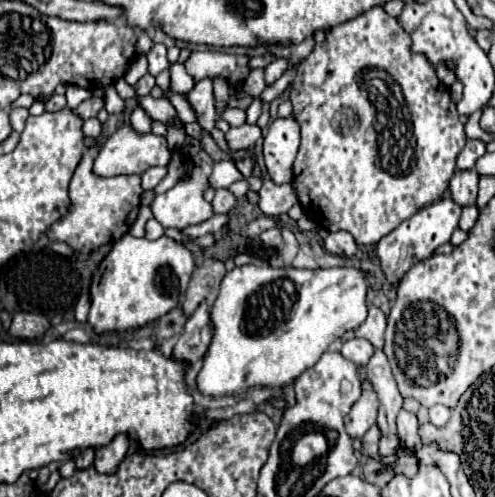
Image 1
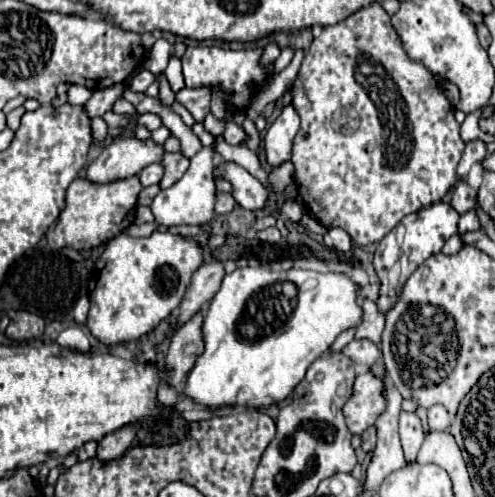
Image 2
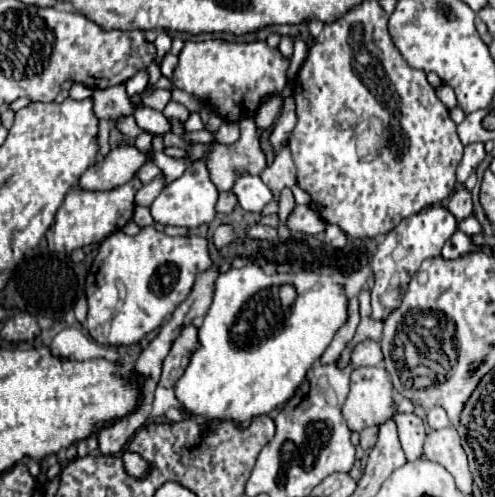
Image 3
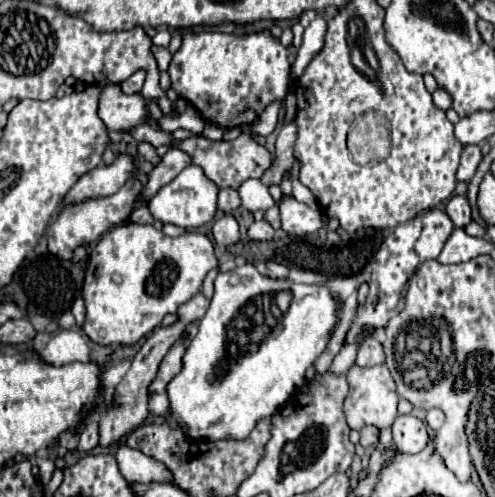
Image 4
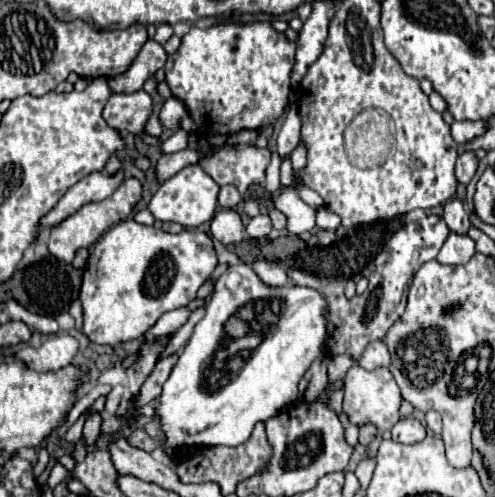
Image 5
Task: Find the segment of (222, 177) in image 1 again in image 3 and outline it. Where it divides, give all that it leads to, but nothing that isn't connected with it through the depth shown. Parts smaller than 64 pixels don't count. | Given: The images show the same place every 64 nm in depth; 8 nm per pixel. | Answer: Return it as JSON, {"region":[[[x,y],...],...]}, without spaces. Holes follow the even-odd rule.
{"region":[[[242,174],[236,180],[232,192],[238,196],[240,206],[248,212],[262,212],[262,208],[268,206],[274,198],[270,188],[260,180],[260,176],[250,176],[250,174]]]}

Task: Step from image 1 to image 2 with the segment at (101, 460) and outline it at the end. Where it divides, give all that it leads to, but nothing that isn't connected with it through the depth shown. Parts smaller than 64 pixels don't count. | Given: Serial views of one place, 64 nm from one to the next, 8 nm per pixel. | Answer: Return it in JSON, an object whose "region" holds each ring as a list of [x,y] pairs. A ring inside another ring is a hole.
{"region":[[[128,424],[124,428],[120,428],[120,430],[110,432],[108,436],[104,436],[104,440],[98,442],[98,458],[102,462],[120,458],[128,450],[128,446],[132,446],[136,430],[138,430],[138,424]]]}

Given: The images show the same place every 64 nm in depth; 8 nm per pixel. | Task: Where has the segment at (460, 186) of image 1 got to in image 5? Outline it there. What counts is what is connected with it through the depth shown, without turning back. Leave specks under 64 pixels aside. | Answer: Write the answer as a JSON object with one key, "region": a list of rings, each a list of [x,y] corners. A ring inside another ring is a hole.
{"region":[[[452,198],[450,202],[446,202],[442,220],[448,224],[450,232],[456,232],[456,234],[466,234],[470,228],[468,212],[464,210],[464,204],[458,198]]]}

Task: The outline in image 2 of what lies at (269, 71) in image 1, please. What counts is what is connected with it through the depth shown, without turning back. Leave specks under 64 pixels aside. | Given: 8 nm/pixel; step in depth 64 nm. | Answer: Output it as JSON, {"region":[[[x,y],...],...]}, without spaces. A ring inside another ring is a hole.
{"region":[[[291,48],[281,50],[280,56],[274,62],[272,76],[278,74],[278,72],[281,72],[282,69],[286,68],[286,66],[291,62],[293,55],[294,51]]]}

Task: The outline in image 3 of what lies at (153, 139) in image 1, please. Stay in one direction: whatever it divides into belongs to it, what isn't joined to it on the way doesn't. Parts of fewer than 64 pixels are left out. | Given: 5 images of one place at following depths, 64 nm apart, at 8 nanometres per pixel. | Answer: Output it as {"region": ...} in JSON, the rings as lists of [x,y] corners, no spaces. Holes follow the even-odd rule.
{"region":[[[118,146],[110,150],[110,154],[100,164],[88,168],[80,176],[78,184],[88,192],[108,192],[134,178],[144,162],[148,162],[148,156],[136,146]]]}

